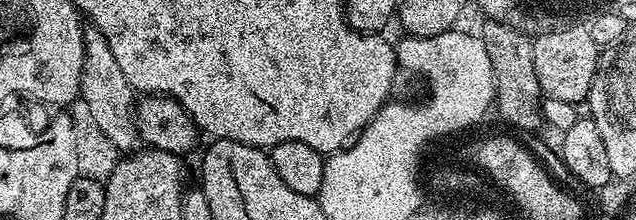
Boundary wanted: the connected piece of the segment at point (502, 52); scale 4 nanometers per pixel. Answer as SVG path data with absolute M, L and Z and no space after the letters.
M488 21L478 31L490 53L490 65L496 78L495 114L500 114L506 122L524 129L539 128L545 122L541 111L542 92L538 77L534 73L534 53L532 39L524 36L525 32L508 22Z

